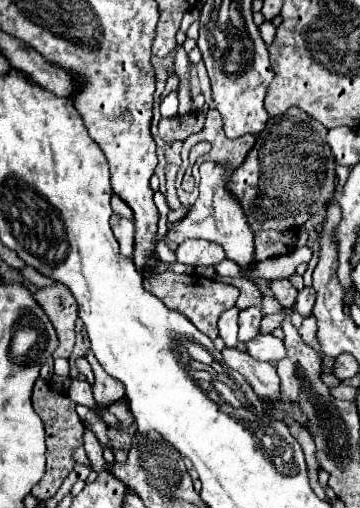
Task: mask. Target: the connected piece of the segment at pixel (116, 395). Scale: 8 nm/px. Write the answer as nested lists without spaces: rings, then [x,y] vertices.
[[[88,350],[88,354],[86,354],[86,360],[90,362],[90,366],[92,366],[92,370],[94,370],[94,376],[96,376],[96,380],[94,380],[94,400],[96,400],[100,406],[106,406],[106,404],[110,404],[110,402],[114,402],[114,400],[124,398],[124,384],[118,382],[118,380],[114,380],[112,376],[108,376],[108,374],[100,368],[98,360],[94,358],[94,354],[92,354],[90,350]]]

